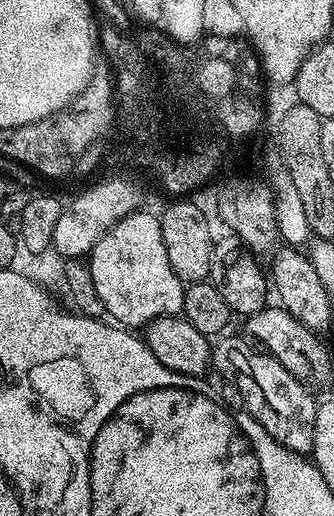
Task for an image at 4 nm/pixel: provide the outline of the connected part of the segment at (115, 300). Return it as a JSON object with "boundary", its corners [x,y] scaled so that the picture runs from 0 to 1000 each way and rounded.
{"boundary":[[[410,405],[362,424],[275,477],[260,504],[269,529],[281,537],[281,560],[305,576],[314,605],[350,628],[383,638],[419,638],[488,610],[539,610],[551,599],[554,550],[509,521],[509,498],[497,498],[497,467],[485,467],[485,436],[464,415]]]}

